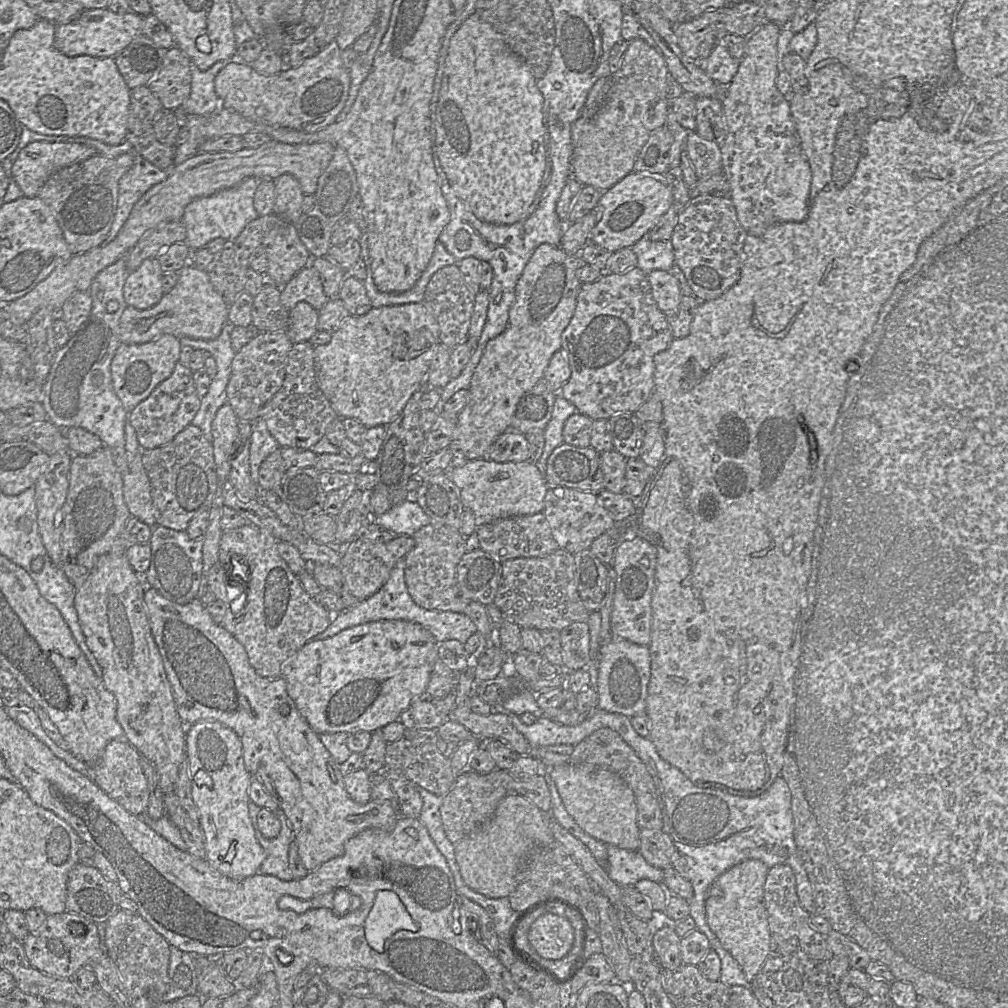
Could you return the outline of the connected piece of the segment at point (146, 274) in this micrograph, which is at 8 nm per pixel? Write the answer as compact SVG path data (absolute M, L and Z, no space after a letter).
M157 258L144 260L125 281L123 296L128 306L147 310L164 296L163 271Z

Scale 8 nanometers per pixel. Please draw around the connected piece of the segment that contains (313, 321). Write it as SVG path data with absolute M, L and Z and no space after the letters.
M299 302L289 312L289 325L286 333L290 341L295 343L308 342L318 331L319 312L306 302Z

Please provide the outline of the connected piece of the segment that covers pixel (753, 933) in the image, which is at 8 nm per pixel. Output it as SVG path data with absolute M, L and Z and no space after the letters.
M744 860L723 872L712 884L722 889L721 896L706 893L707 923L722 947L739 963L749 982L752 982L760 971L770 950L770 931L764 900L768 869L760 860Z

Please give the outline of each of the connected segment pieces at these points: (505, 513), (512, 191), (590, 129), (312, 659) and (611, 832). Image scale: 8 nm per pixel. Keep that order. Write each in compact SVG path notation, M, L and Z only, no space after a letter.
M482 458L451 468L448 474L460 490L463 506L473 512L477 527L503 518L544 511L548 485L532 461L499 463Z
M477 13L470 15L449 39L449 47L447 48L447 55L445 58L442 83L439 91L439 99L436 108L436 145L437 145L437 153L441 167L445 172L452 189L454 190L458 198L464 203L466 208L470 210L478 219L492 224L510 225L521 220L528 212L529 208L531 207L535 199L535 196L539 190L546 167L546 152L544 147L543 104L544 104L543 95L541 94L540 90L537 87L537 80L534 77L533 73L531 72L529 66L510 49L510 47L503 40L502 36L497 31L495 31L495 29L490 24L482 21Z
M642 39L630 41L620 68L611 76L610 90L601 110L592 118L580 117L572 124L572 177L583 186L607 191L633 172L635 159L651 132L666 123L669 81L662 53Z
M379 620L359 624L341 630L337 634L316 641L307 641L294 655L285 660L281 665L281 677L287 683L287 693L294 701L299 713L305 718L310 727L317 733L346 732L348 734L359 731L374 732L381 730L390 722L399 720L400 714L406 710L413 700L426 691L428 682L433 673L433 666L438 656L439 643L435 640L431 632L425 627L404 620Z
M568 763L550 768L550 776L567 812L587 834L607 845L630 851L639 849L635 796L618 774L591 763Z

